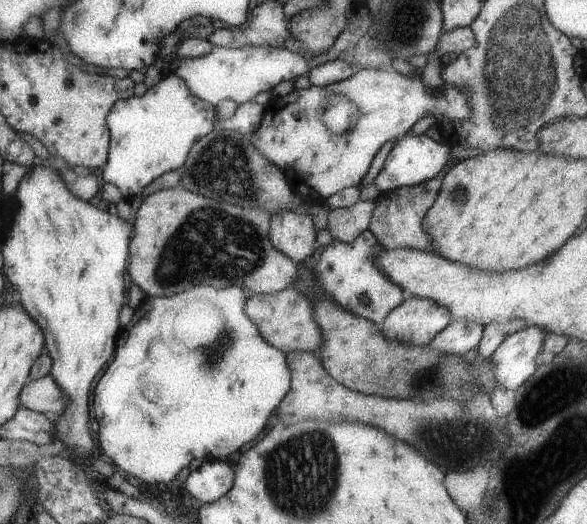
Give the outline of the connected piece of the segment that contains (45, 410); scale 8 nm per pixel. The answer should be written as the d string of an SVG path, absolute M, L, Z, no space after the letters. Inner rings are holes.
M46 375L41 379L27 382L18 401L25 409L41 413L50 418L57 417L67 400L66 395L56 386L56 382Z

